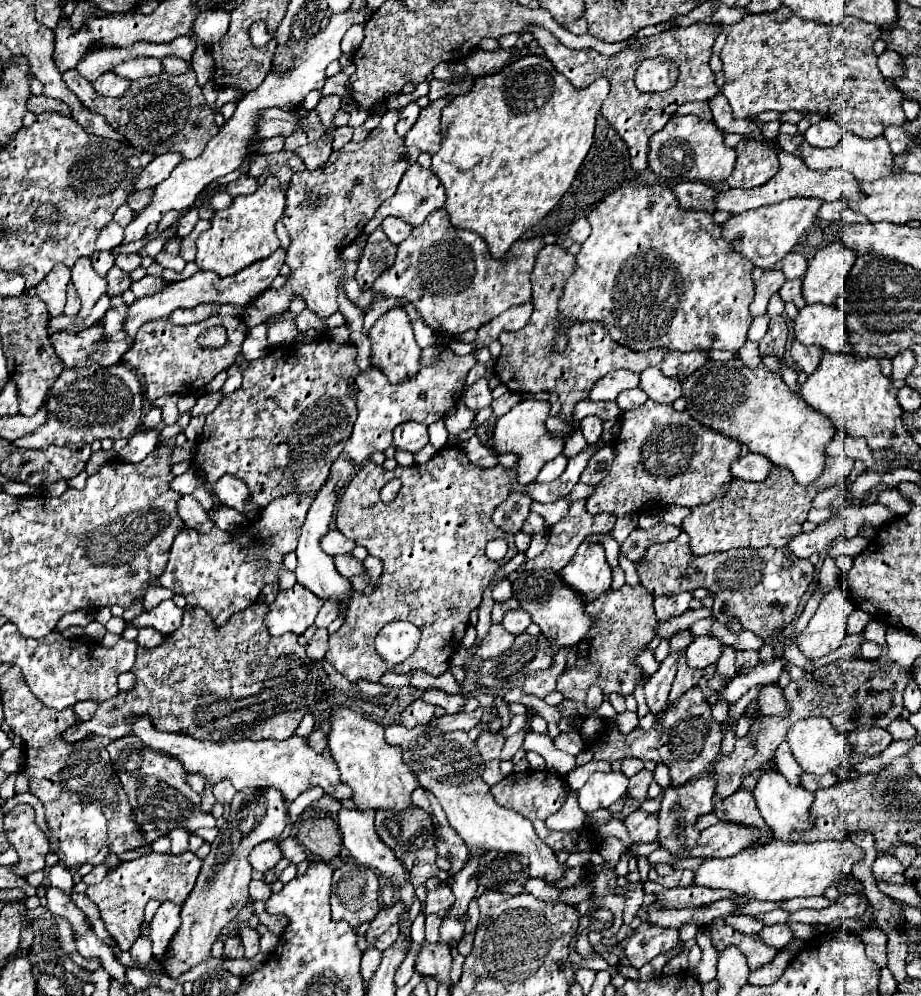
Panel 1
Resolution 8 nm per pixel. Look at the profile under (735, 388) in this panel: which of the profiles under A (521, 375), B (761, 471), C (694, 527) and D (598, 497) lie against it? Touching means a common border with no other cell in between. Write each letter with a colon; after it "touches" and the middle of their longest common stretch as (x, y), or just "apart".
A: touches (696, 369)
B: touches (764, 456)
C: touches (795, 478)
D: touches (711, 428)

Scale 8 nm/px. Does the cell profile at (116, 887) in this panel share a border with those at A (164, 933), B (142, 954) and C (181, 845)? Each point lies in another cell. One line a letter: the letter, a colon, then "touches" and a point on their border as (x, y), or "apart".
A: touches (172, 902)
B: touches (133, 942)
C: touches (179, 853)

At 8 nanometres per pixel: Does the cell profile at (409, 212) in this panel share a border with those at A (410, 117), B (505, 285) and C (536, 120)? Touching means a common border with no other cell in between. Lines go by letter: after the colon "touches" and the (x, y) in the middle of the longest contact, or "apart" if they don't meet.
A: apart
B: touches (428, 215)
C: touches (441, 183)

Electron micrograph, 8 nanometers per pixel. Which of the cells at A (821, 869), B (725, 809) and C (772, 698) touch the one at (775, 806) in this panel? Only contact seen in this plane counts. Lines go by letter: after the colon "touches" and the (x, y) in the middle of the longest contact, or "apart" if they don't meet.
A: touches (781, 840)
B: touches (759, 812)
C: apart

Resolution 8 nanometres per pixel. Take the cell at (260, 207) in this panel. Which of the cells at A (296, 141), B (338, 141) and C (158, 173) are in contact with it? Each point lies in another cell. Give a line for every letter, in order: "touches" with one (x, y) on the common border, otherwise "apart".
A: apart
B: apart
C: apart

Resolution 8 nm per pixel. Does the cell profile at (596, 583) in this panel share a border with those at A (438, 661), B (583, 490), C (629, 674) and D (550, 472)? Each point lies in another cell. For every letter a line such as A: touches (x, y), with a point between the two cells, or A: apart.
A: apart
B: apart
C: touches (598, 595)
D: apart

